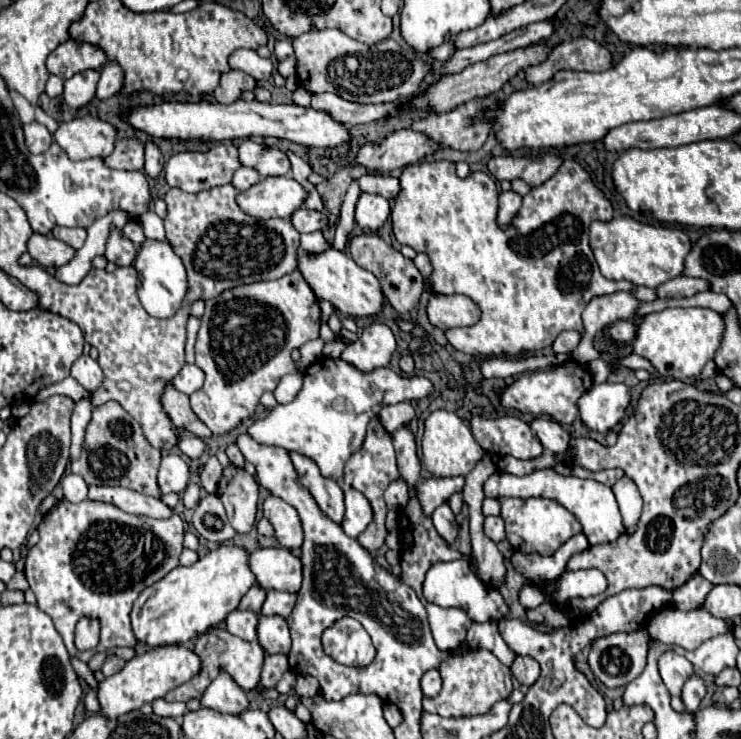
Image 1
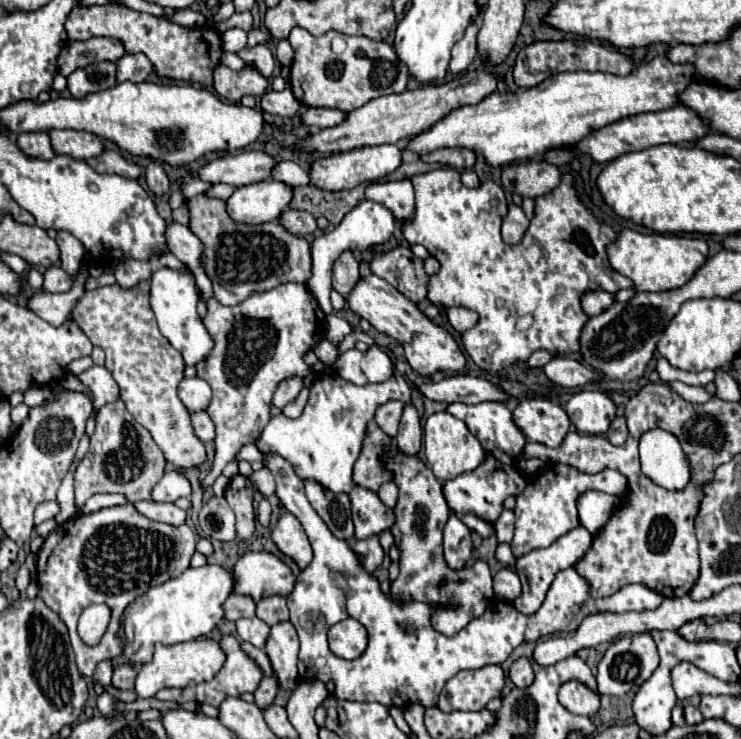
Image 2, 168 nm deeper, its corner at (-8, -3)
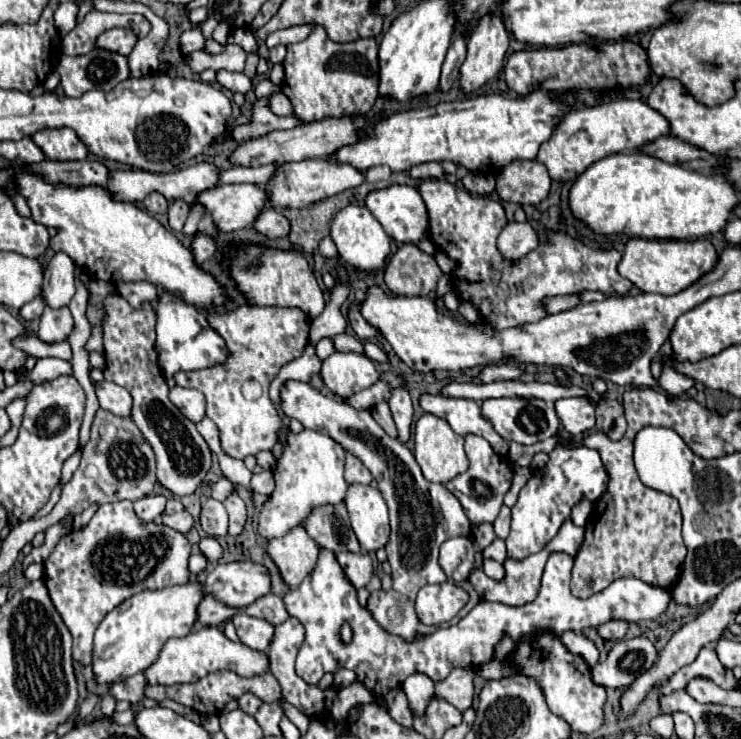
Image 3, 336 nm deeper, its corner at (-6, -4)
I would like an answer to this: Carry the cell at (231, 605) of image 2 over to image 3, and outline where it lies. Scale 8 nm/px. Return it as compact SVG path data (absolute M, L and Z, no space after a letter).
M201 596L201 604L197 606L197 622L205 624L205 626L217 626L223 624L225 620L229 620L233 614L237 614L241 610L237 608L229 608L225 604L221 604L219 600L215 600L213 596Z

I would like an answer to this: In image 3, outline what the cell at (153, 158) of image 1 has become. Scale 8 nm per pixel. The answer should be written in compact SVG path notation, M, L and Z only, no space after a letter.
M157 192L149 194L143 200L143 204L145 204L147 212L151 212L151 214L163 214L163 212L167 212L167 200L161 194L157 194Z

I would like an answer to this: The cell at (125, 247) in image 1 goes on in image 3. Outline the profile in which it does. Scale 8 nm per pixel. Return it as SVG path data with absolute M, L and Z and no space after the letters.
M123 282L123 284L117 284L117 290L133 308L141 308L145 302L155 304L159 300L157 288L149 282L127 282L127 284Z

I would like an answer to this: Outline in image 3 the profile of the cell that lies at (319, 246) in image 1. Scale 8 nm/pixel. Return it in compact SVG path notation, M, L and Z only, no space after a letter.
M347 206L331 222L331 238L337 246L341 262L345 262L347 268L357 268L363 272L371 272L383 266L391 252L391 240L377 222L377 218L369 212L367 206Z

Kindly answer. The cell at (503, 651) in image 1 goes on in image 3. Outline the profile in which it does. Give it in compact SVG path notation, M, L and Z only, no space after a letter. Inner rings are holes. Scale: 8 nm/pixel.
M321 550L315 570L303 580L297 590L287 592L285 608L297 618L305 628L305 640L297 654L295 670L307 684L317 684L325 672L337 672L339 668L349 668L357 674L357 680L373 694L385 696L391 688L399 688L403 680L415 672L427 674L433 682L439 682L449 676L453 668L475 668L493 658L495 644L507 634L519 644L525 638L531 638L537 630L551 630L561 636L565 630L583 632L585 628L597 628L609 620L641 622L653 620L667 610L671 596L653 584L645 584L637 578L619 578L603 592L589 596L587 600L575 598L569 590L571 582L573 556L565 552L553 552L549 556L541 590L537 598L523 606L507 606L497 602L481 600L465 618L455 626L441 628L429 636L417 636L413 642L405 642L399 636L385 632L357 602L355 588L345 578L341 566L335 560L333 552ZM343 624L349 624L353 638L345 644L339 638Z

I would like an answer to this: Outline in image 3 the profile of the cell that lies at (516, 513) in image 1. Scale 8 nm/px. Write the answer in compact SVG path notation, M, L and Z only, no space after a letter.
M561 436L549 462L541 470L533 470L529 482L521 488L517 504L511 508L511 532L505 540L507 556L523 560L539 552L557 534L561 524L569 518L571 508L581 500L599 500L609 482L607 470L599 452L587 446L573 446L567 436Z

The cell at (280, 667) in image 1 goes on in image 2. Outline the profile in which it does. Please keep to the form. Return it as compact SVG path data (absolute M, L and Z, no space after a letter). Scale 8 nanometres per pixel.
M265 675L255 691L255 703L265 709L269 705L273 705L273 699L277 695L277 689L279 689L279 681L275 675Z

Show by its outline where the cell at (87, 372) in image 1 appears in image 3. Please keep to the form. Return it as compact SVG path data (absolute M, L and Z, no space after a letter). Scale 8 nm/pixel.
M103 380L103 382L95 384L95 392L97 392L99 404L101 404L103 410L113 412L115 416L129 416L133 398L125 388L117 386L115 382Z

